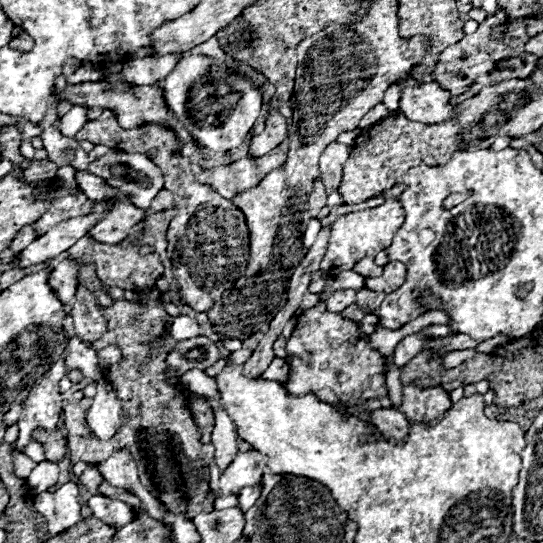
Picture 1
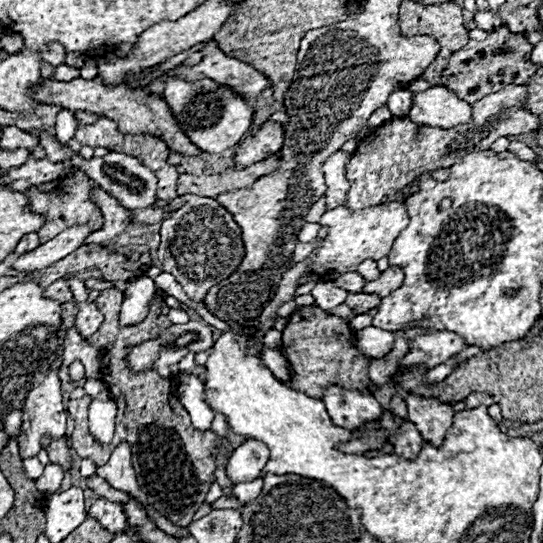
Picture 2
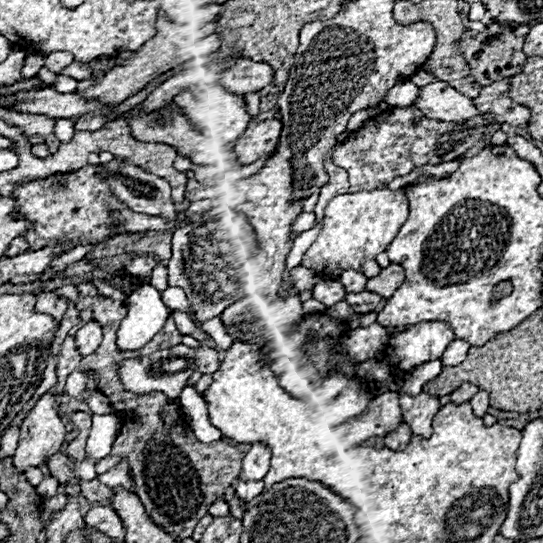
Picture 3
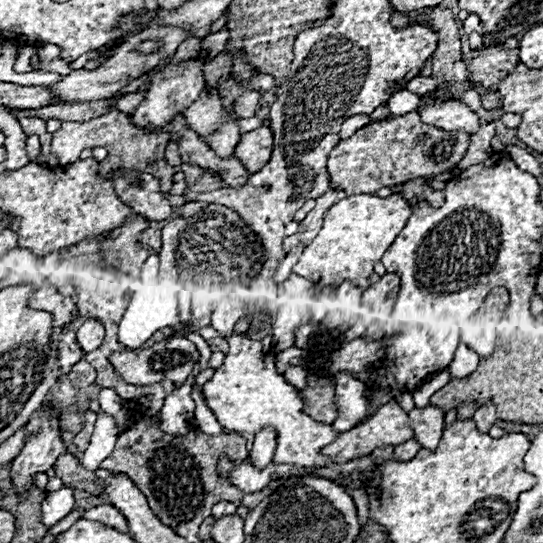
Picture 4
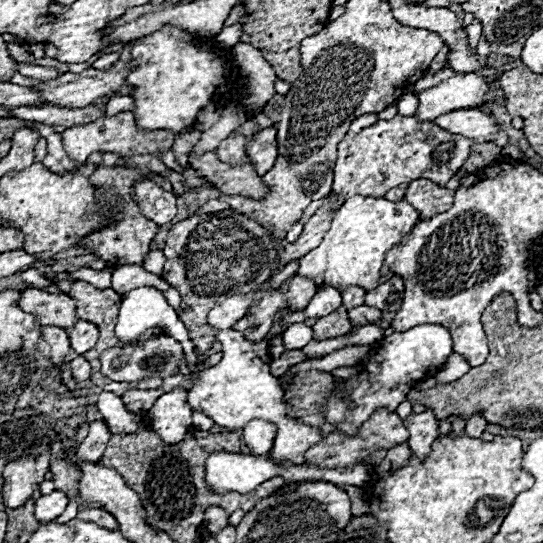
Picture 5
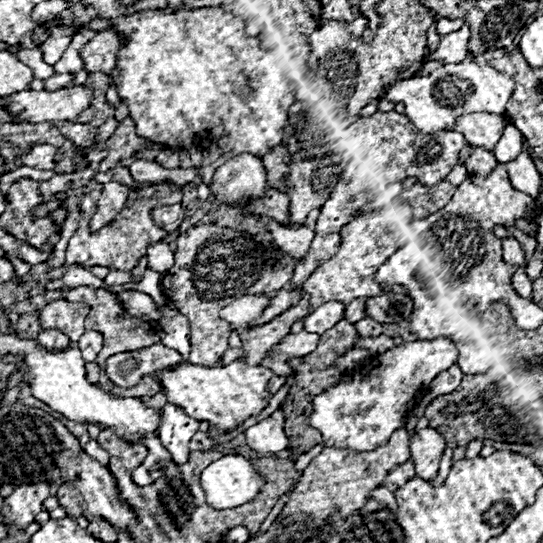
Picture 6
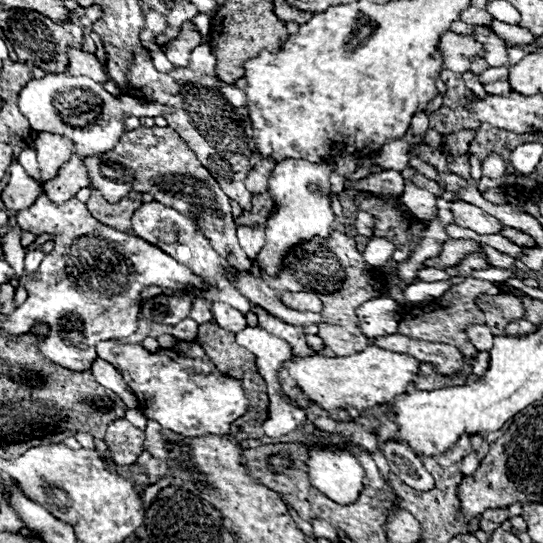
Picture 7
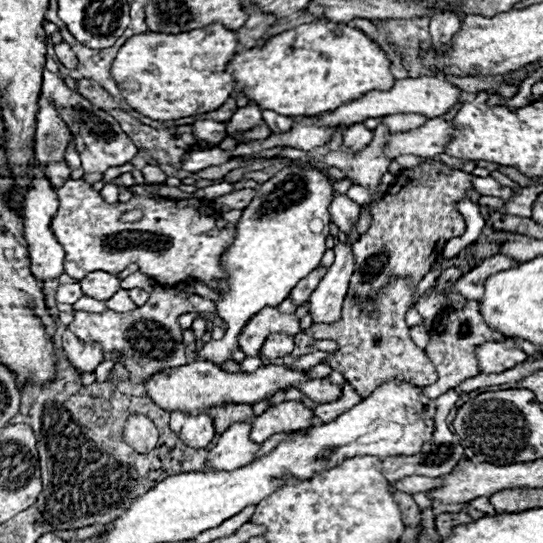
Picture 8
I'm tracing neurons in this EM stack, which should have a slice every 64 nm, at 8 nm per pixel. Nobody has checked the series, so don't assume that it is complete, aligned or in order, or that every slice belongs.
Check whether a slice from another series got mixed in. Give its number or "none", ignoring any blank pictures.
8

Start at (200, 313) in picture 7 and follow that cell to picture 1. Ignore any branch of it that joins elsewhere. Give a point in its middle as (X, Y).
(345, 280)

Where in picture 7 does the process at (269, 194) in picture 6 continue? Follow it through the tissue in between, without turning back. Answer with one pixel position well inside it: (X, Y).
(261, 205)

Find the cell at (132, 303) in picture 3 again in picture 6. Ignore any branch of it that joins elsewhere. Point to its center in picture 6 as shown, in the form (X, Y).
(139, 304)

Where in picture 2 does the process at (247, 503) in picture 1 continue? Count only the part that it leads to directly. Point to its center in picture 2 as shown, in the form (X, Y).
(244, 492)

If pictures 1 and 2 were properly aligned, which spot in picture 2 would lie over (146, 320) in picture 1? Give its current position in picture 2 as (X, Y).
(143, 309)

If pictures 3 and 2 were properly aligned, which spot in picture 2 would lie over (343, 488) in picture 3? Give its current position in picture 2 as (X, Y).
(346, 488)

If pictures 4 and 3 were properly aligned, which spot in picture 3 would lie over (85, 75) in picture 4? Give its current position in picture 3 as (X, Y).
(93, 81)

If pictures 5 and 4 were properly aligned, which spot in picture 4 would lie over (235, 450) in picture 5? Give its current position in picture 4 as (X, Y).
(241, 450)

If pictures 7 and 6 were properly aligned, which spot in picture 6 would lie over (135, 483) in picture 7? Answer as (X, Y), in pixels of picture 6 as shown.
(417, 502)

